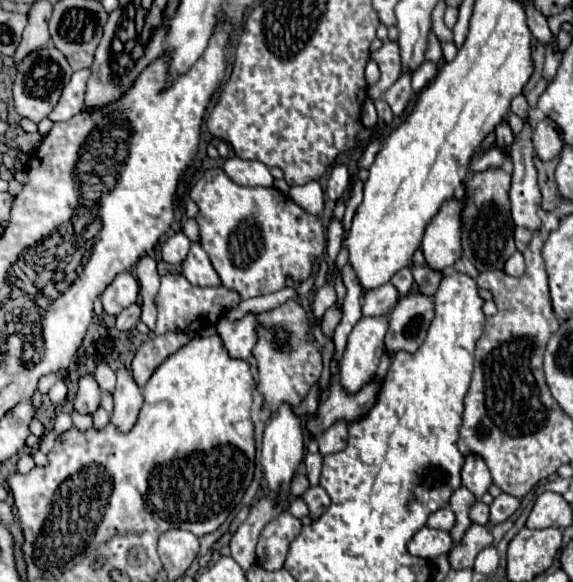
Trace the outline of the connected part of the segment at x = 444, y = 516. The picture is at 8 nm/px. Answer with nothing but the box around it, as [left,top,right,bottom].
[426,507,456,531]

